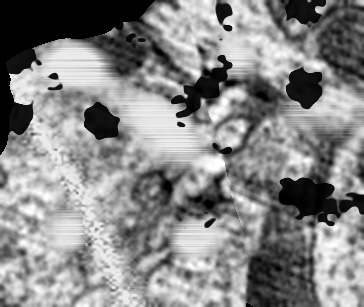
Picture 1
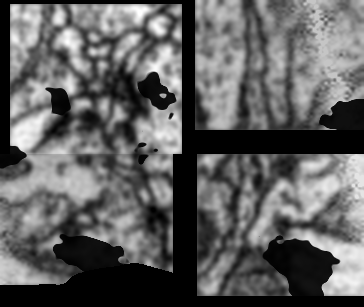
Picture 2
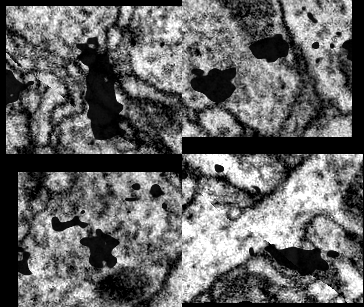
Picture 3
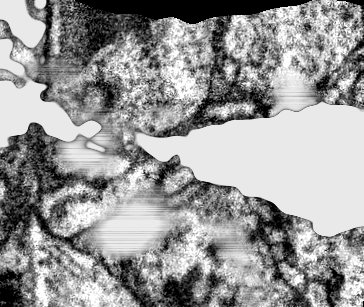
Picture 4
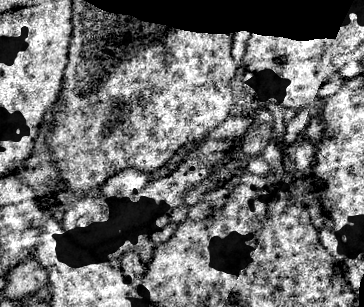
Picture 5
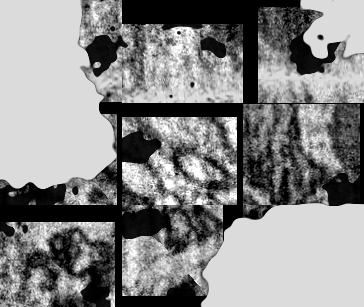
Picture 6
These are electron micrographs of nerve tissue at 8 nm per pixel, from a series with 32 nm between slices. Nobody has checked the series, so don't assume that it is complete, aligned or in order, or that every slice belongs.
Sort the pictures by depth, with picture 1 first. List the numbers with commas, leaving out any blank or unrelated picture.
1, 3, 5, 4, 6, 2

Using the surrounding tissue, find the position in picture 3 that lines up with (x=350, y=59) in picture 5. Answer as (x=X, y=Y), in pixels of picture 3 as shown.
(x=31, y=56)

